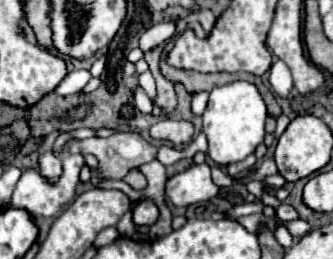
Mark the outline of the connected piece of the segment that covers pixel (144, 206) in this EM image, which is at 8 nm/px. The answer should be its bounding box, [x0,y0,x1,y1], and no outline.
[134,199,160,225]

